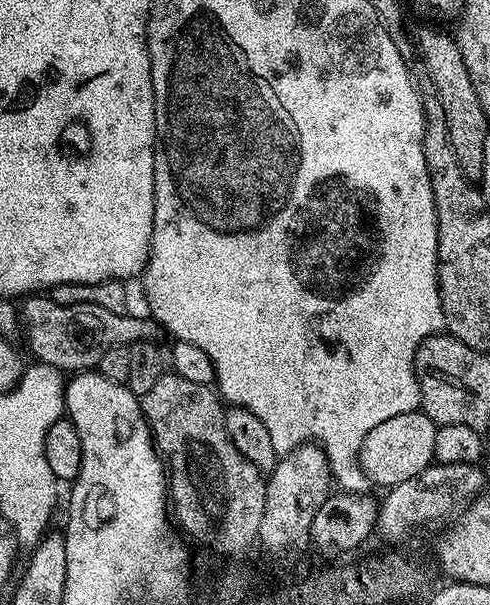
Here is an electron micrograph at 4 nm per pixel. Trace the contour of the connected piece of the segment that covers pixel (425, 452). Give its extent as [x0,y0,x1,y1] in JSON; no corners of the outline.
[359,409,437,489]

